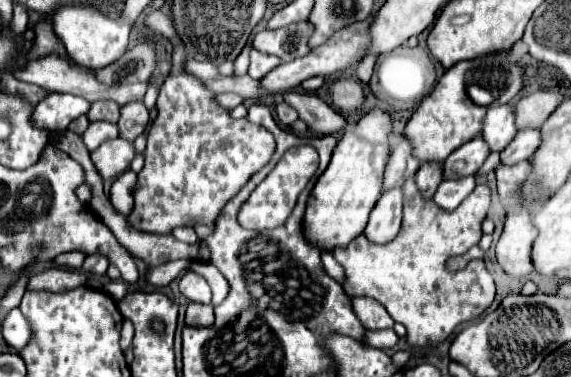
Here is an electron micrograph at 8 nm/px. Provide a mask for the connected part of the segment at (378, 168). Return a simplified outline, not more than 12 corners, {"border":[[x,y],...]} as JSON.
{"border":[[375,107],[339,137],[305,231],[349,245],[381,197],[391,113]]}

